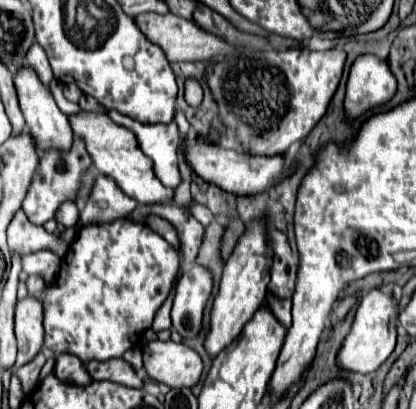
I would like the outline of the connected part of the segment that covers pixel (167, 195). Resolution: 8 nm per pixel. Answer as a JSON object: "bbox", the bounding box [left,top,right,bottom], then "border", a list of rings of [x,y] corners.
{"bbox":[68,110,174,204],"border":[[[86,110],[68,116],[68,122],[72,126],[74,136],[84,140],[86,150],[88,150],[88,154],[92,158],[92,164],[98,170],[98,174],[112,178],[124,194],[138,200],[140,204],[172,202],[174,190],[168,190],[158,178],[152,176],[152,160],[140,150],[138,140],[130,130],[126,130],[122,126],[116,126],[110,120],[110,116],[106,116],[106,114],[86,112]]]}

